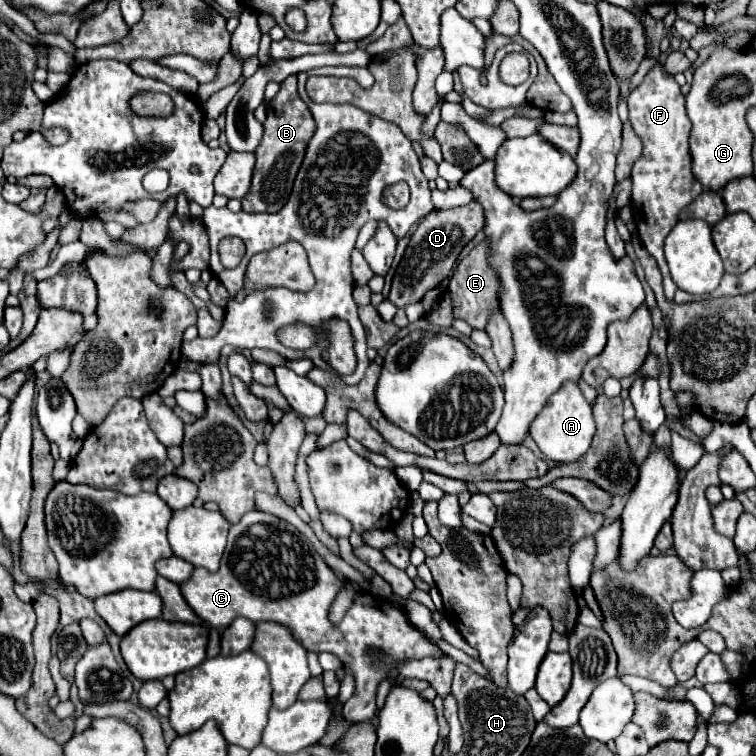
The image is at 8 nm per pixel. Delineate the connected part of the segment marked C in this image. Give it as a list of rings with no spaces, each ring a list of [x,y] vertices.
[[[249,511],[237,525],[231,525],[227,547],[221,559],[221,567],[217,573],[209,573],[207,569],[195,569],[191,579],[181,583],[183,597],[191,605],[191,609],[209,625],[215,629],[227,629],[235,617],[245,617],[251,621],[274,621],[287,625],[293,629],[295,637],[313,653],[333,653],[341,659],[341,663],[351,671],[355,679],[355,693],[353,697],[343,705],[343,717],[349,723],[359,723],[365,719],[371,719],[377,713],[375,707],[375,695],[379,683],[389,675],[389,671],[409,659],[423,659],[423,657],[441,657],[443,653],[431,645],[427,639],[421,637],[421,633],[409,623],[405,611],[399,607],[393,607],[391,603],[379,603],[377,597],[365,591],[355,593],[351,607],[347,609],[341,623],[329,621],[329,607],[335,601],[337,593],[343,589],[341,579],[329,569],[329,565],[323,561],[323,557],[315,551],[311,541],[291,523],[263,513],[263,511]]]

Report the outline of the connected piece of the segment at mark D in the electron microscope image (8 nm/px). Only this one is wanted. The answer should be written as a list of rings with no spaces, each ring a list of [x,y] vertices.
[[[471,201],[463,207],[453,207],[445,211],[431,211],[423,221],[419,221],[415,233],[411,235],[411,241],[407,245],[407,251],[395,271],[389,301],[395,307],[405,307],[409,303],[421,301],[421,297],[437,287],[445,277],[449,277],[461,249],[485,227],[485,215],[483,207],[477,201]]]

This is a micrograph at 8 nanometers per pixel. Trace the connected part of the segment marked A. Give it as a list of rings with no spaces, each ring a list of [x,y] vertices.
[[[565,383],[561,391],[553,393],[539,413],[539,417],[531,425],[531,437],[543,455],[557,463],[573,463],[581,459],[591,447],[591,439],[595,435],[595,421],[591,415],[591,405],[585,401],[577,383]]]

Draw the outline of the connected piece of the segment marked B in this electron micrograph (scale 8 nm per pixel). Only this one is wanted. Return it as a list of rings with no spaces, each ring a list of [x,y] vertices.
[[[289,75],[283,83],[281,83],[281,89],[279,93],[267,103],[267,121],[263,123],[263,139],[261,139],[261,145],[255,149],[255,155],[257,155],[257,163],[255,163],[255,171],[253,171],[253,187],[255,191],[249,191],[245,197],[243,197],[243,211],[267,211],[267,213],[277,213],[279,209],[283,209],[283,205],[287,203],[289,199],[289,193],[291,193],[291,187],[293,187],[293,181],[295,181],[295,175],[303,163],[303,157],[305,157],[305,149],[307,149],[307,143],[311,141],[313,133],[315,133],[315,119],[309,111],[309,107],[301,101],[301,97],[297,95],[297,75]]]

